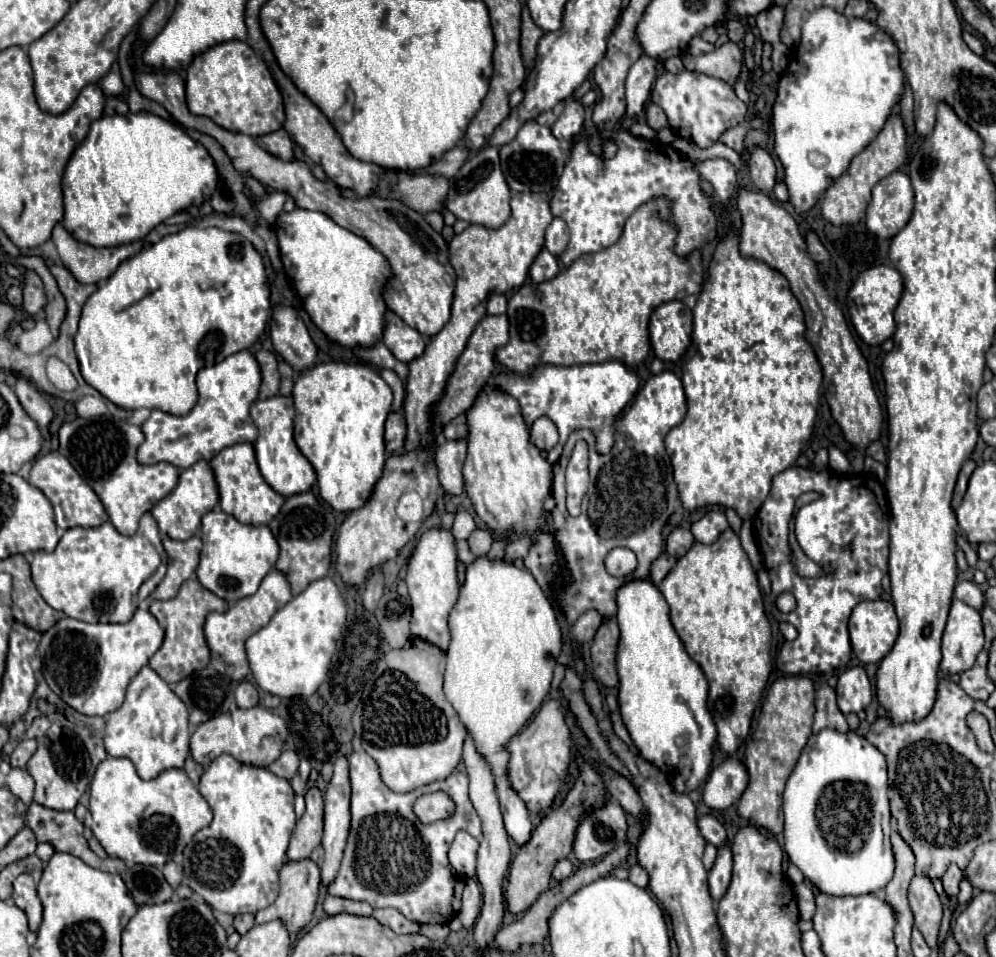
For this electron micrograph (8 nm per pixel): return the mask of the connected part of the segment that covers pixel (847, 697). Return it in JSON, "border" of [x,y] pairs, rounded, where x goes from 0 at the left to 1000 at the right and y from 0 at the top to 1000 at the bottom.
{"border":[[[867,697],[849,699],[841,707],[839,726],[841,726],[841,739],[847,747],[867,743],[878,730],[876,714],[873,714]]]}

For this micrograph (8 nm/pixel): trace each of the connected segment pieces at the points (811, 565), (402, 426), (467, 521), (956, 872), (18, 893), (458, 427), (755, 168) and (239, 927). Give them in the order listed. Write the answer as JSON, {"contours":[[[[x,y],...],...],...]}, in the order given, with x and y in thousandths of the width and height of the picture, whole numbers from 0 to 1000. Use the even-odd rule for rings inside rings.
{"contours":[[[[797,539],[792,546],[793,555],[791,565],[797,595],[801,597],[805,603],[819,603],[819,601],[823,601],[823,592],[821,592],[817,586],[813,586],[801,568],[797,556],[798,549],[796,543],[798,543]]],[[[392,432],[388,438],[388,471],[390,473],[398,473],[404,469],[406,465],[406,457],[408,457],[408,440],[404,432]]],[[[460,534],[458,536],[458,542],[456,542],[456,549],[454,549],[454,557],[456,561],[462,565],[462,563],[470,563],[470,559],[476,555],[476,542],[468,536],[468,534]]],[[[954,904],[952,910],[948,912],[946,916],[946,923],[948,923],[948,931],[952,933],[952,937],[960,937],[962,931],[964,931],[964,921],[968,918],[968,910],[962,906],[962,904]]],[[[22,912],[16,921],[14,921],[14,935],[12,941],[28,956],[30,962],[30,973],[38,973],[40,962],[42,962],[42,944],[38,939],[36,933],[36,925],[32,921],[32,916],[28,912]]],[[[460,434],[458,438],[454,438],[454,440],[450,440],[448,444],[446,444],[446,457],[448,459],[466,459],[468,455],[470,455],[470,450],[468,450],[468,436],[466,434]]],[[[759,154],[753,162],[753,170],[751,170],[751,177],[753,177],[753,185],[755,185],[755,191],[767,200],[767,202],[773,202],[777,191],[779,191],[779,172],[777,172],[777,166],[773,164],[773,160],[769,156],[763,156]]],[[[247,954],[247,956],[237,956],[237,958],[235,958],[235,971],[237,971],[241,977],[249,975],[249,971],[253,971],[253,969],[255,969],[255,956]]]]}

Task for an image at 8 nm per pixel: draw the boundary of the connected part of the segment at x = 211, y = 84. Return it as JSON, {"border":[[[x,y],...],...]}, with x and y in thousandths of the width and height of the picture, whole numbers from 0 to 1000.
{"border":[[[245,43],[221,45],[193,64],[187,80],[187,106],[195,120],[211,122],[217,131],[251,143],[269,141],[285,129],[283,99],[265,62]]]}

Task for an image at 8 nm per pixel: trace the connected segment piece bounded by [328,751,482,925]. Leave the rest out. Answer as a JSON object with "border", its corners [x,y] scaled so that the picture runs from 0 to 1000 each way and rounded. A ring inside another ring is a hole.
{"border":[[[353,785],[349,797],[353,816],[353,864],[341,912],[329,927],[329,933],[355,941],[367,941],[376,950],[396,948],[406,958],[424,967],[450,964],[462,952],[466,918],[454,912],[454,906],[448,900],[448,889],[462,866],[476,870],[478,877],[484,875],[482,854],[470,835],[468,810],[456,806],[446,816],[436,816],[410,829],[396,829],[386,820],[382,804],[378,795],[369,791],[369,787]],[[432,827],[448,827],[456,833],[456,854],[432,862],[418,856],[414,850],[414,839],[424,829]],[[402,887],[406,887],[406,916],[402,916]],[[410,912],[414,912],[414,916],[410,916]],[[402,925],[406,925],[406,933],[402,933]]]}

